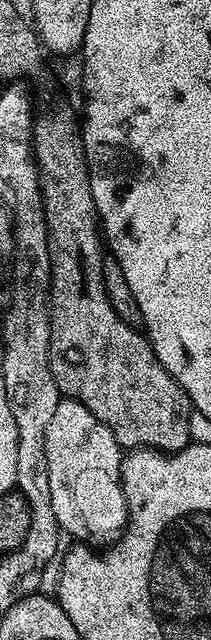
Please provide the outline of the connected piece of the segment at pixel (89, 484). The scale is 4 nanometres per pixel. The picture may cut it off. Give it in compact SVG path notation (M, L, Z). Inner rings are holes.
M62 398L61 403L51 413L51 425L45 430L45 452L47 453L47 481L51 481L51 509L55 509L57 524L66 536L74 535L74 540L84 541L89 545L112 545L121 538L129 522L129 510L126 495L121 483L121 461L123 448L117 439L79 401Z

